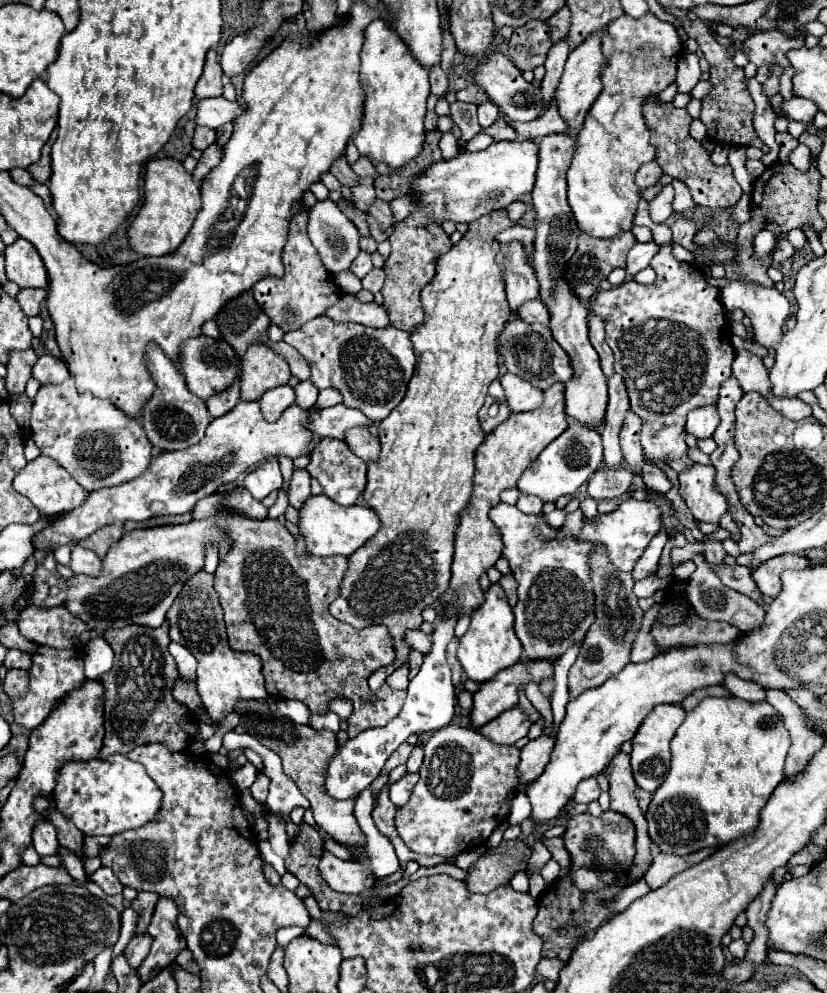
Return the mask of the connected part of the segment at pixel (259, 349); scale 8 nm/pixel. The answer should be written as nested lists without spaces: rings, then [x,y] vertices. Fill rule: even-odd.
[[[250,345],[242,359],[242,401],[260,401],[260,397],[278,385],[286,385],[290,379],[288,363],[266,345]]]

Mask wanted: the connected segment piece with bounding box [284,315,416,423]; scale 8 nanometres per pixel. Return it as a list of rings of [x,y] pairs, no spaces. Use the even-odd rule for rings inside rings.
[[[320,315],[300,329],[284,333],[284,341],[310,363],[310,381],[318,389],[336,387],[344,397],[344,405],[360,409],[374,423],[386,419],[402,401],[416,365],[410,333],[396,327],[374,329],[358,323],[334,323]]]

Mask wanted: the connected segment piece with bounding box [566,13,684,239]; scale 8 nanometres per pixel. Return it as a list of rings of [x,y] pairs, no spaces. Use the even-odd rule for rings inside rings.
[[[646,13],[638,19],[622,15],[618,17],[618,21],[610,21],[610,25],[606,27],[606,33],[602,37],[602,53],[606,57],[606,65],[602,67],[600,75],[602,93],[590,107],[584,127],[578,133],[578,145],[570,169],[566,173],[566,181],[568,181],[568,203],[572,207],[578,227],[592,237],[608,239],[622,231],[632,229],[632,219],[636,213],[636,205],[640,201],[640,191],[634,185],[634,175],[644,161],[654,159],[654,147],[650,145],[650,131],[644,125],[642,107],[646,99],[656,97],[660,91],[664,91],[668,85],[674,83],[678,61],[684,53],[684,45],[676,27],[656,19],[652,13]]]

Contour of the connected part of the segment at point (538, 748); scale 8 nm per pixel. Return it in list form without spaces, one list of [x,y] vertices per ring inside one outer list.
[[[540,735],[534,741],[528,741],[528,745],[522,749],[520,753],[520,763],[518,763],[518,789],[524,791],[526,785],[530,785],[532,781],[538,779],[538,775],[542,775],[546,763],[550,761],[550,753],[554,749],[554,737],[546,737]]]

